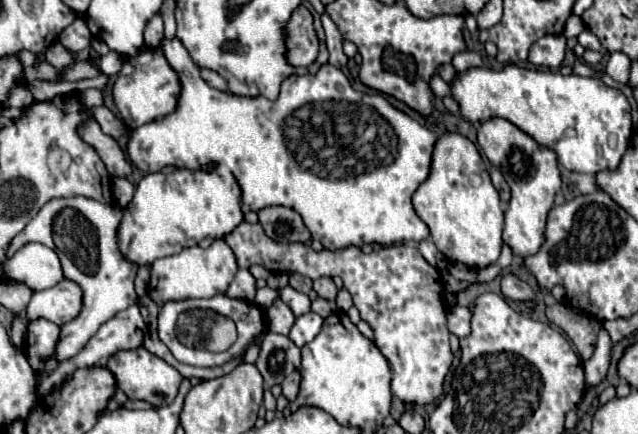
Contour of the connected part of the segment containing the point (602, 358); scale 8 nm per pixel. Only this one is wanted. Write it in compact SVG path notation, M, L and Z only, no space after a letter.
M601 327L593 357L587 359L587 361L583 361L583 371L585 371L587 385L593 387L593 385L603 383L605 377L607 377L607 371L609 371L609 363L611 363L611 337Z

